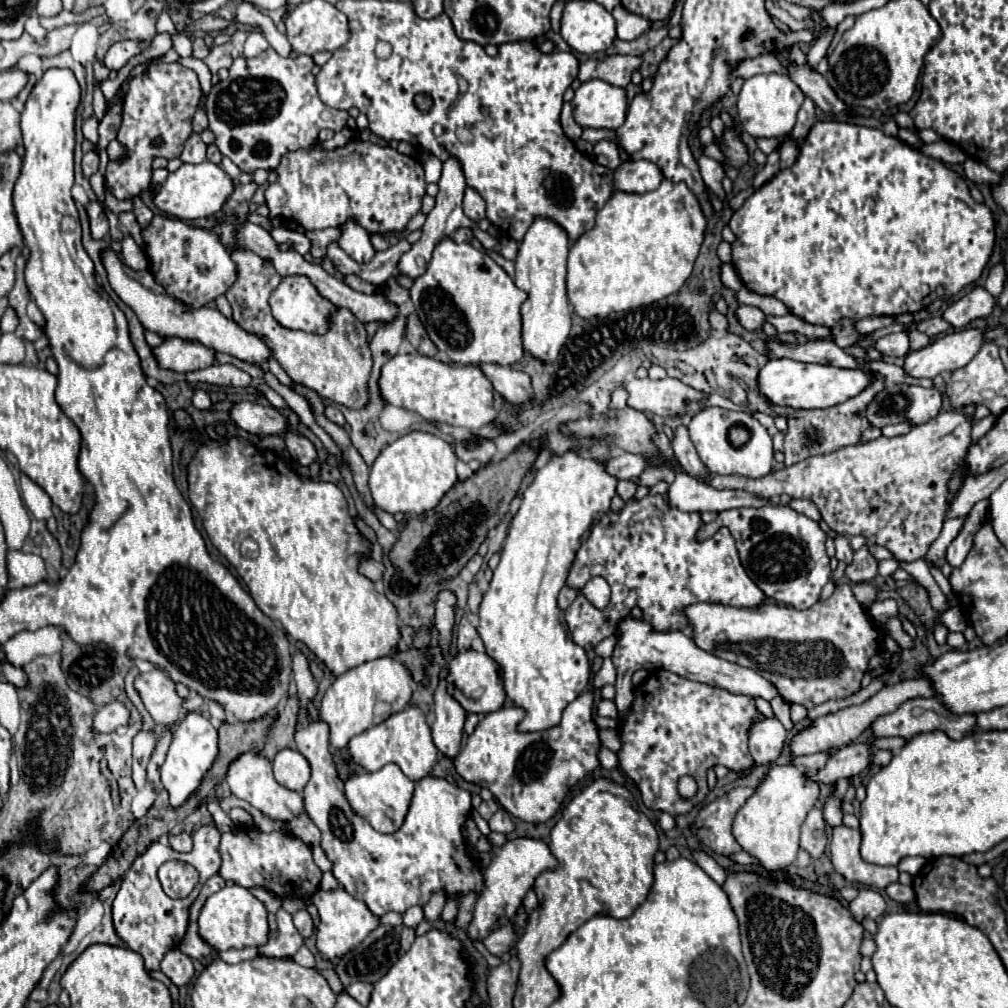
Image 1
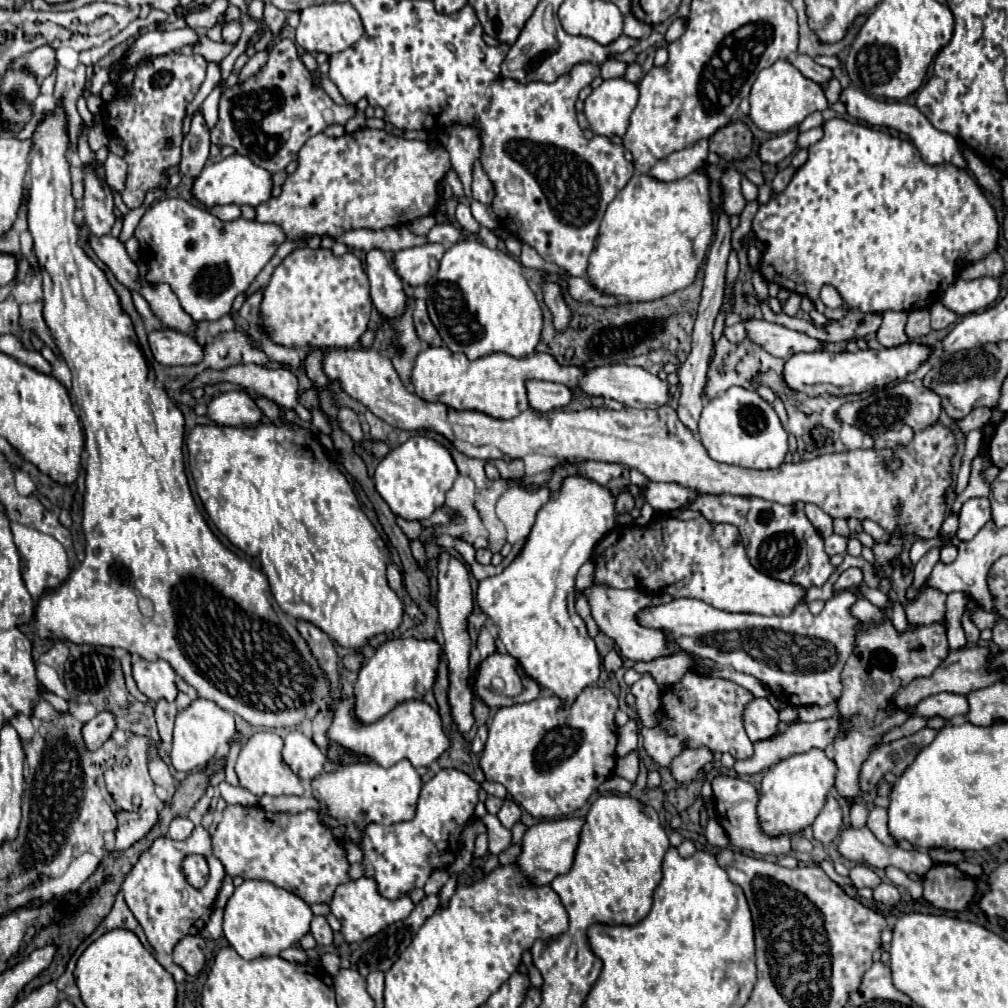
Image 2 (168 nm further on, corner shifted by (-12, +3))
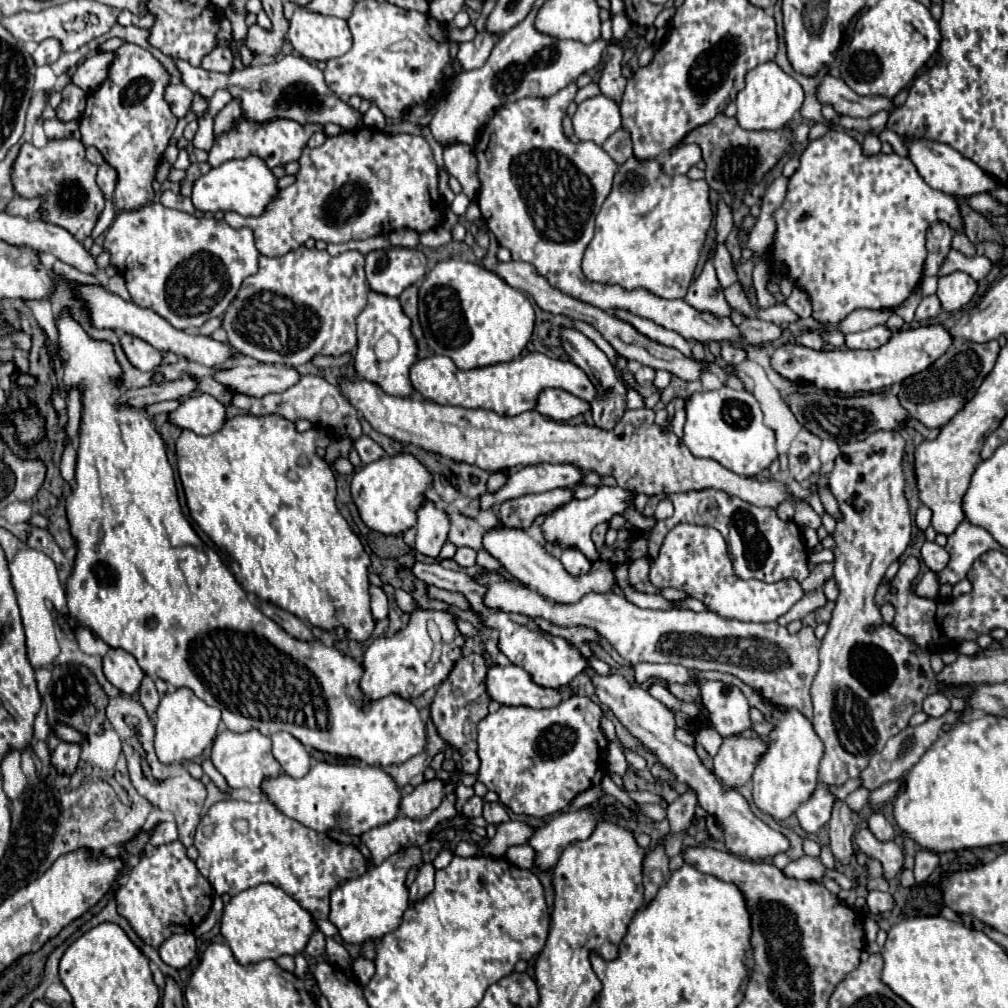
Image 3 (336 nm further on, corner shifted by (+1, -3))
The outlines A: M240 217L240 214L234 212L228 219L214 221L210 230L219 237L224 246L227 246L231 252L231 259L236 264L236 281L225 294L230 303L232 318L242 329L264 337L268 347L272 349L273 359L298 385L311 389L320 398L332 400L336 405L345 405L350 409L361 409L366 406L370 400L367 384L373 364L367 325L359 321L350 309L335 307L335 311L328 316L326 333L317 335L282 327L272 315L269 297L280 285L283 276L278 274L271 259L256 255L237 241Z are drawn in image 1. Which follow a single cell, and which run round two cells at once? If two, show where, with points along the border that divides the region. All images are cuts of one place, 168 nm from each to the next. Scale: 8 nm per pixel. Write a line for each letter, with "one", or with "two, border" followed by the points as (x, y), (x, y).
A: one

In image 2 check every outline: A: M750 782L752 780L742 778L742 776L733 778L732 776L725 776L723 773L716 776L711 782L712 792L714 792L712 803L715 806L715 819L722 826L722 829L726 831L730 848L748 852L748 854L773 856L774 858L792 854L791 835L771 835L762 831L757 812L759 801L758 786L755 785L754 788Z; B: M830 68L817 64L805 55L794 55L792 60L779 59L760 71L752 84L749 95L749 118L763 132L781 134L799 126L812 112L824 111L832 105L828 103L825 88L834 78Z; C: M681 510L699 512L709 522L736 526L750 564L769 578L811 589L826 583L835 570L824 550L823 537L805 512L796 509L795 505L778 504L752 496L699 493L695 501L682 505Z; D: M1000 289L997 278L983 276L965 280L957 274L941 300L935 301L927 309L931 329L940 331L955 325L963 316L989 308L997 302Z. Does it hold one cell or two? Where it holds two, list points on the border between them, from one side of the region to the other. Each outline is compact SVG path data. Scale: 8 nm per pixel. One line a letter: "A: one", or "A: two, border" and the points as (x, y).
A: one
B: two, border (791, 60), (790, 62), (806, 77), (824, 88)
C: one
D: two, border (941, 299), (948, 308), (952, 309), (960, 317)

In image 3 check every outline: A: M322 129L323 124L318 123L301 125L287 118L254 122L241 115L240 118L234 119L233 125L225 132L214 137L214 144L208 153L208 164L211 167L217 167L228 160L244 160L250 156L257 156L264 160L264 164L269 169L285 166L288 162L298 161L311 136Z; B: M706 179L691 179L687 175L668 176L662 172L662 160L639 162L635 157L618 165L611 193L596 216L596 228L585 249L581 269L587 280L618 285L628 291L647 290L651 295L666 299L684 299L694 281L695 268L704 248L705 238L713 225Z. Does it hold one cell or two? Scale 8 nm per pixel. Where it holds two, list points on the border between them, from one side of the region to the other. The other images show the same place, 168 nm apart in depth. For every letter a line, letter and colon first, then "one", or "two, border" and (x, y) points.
A: one
B: one

